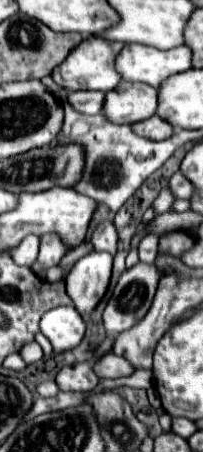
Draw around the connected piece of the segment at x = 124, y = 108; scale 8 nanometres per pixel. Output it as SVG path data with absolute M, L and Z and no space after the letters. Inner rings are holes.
M122 81L114 91L106 93L102 113L114 123L138 123L154 115L158 103L158 91L144 83Z

